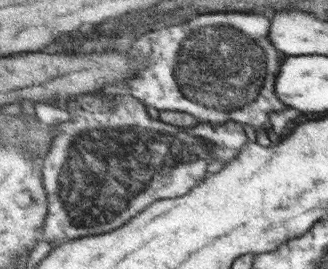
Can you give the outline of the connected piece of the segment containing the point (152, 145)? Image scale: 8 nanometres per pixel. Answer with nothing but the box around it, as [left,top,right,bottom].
[41,105,248,247]

